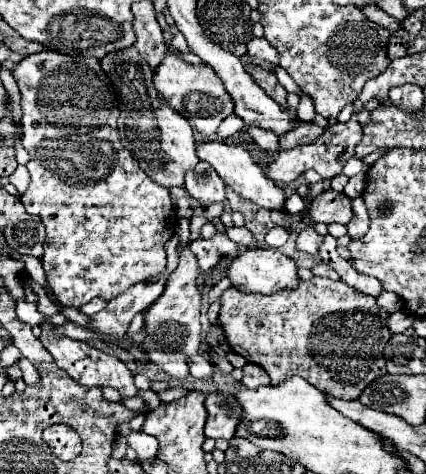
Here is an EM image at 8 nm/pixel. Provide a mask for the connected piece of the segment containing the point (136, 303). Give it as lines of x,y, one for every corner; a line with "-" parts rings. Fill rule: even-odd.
175,235
165,243
165,251
167,251
165,273
159,279
137,283
135,287
131,287
131,291
125,291
123,295
117,295
115,299
111,299
103,311
91,317
89,329
101,335
109,335
111,339
117,339
127,333
131,319
137,313
143,313
155,299
159,299
159,295
165,289
165,281
169,273
173,273
173,269
177,267
177,237

